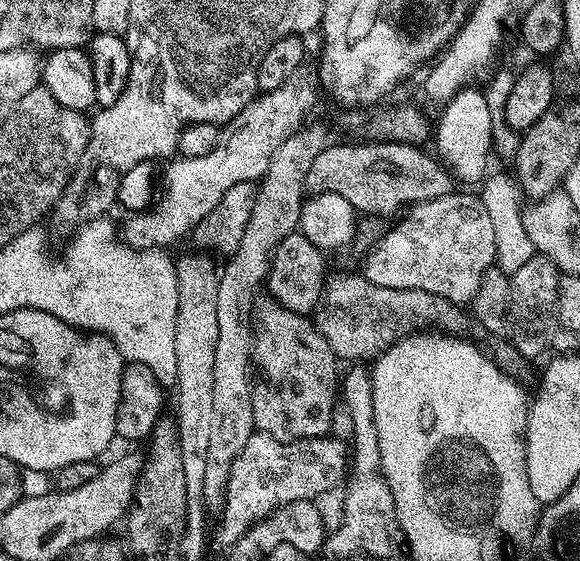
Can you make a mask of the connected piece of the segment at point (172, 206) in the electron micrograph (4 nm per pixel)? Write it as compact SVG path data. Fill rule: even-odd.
M305 71L291 75L283 87L254 97L218 132L215 147L207 151L207 155L178 156L166 164L170 165L165 169L165 186L162 189L160 186L155 204L126 216L129 218L125 226L122 229L120 226L124 244L132 249L165 249L180 237L188 238L195 226L219 207L219 199L223 199L235 183L260 182L271 164L271 155L275 155L275 150L306 124L305 116L312 111L316 101L317 89Z

